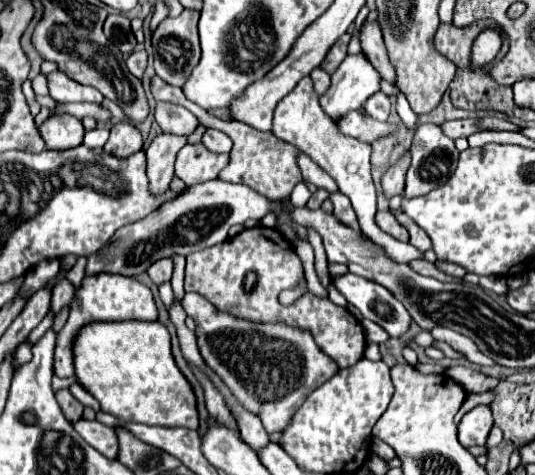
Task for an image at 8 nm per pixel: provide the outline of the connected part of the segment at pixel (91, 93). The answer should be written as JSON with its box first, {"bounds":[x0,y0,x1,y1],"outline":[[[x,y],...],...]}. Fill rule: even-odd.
{"bounds":[46,70,102,104],"outline":[[[60,70],[46,74],[46,78],[48,78],[50,96],[56,102],[96,102],[96,104],[102,102],[100,90],[92,86],[84,86]]]}

